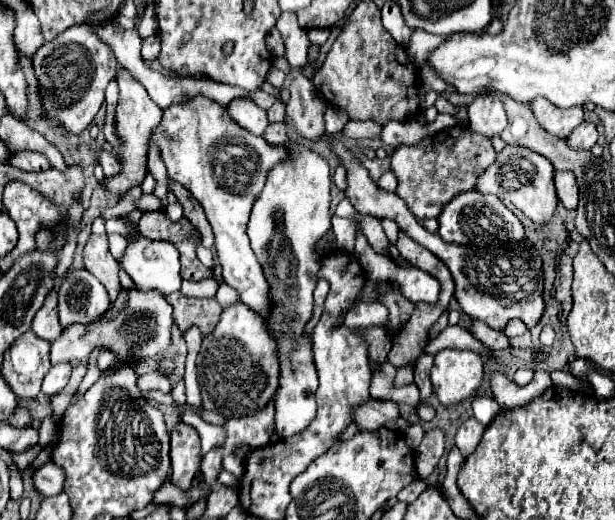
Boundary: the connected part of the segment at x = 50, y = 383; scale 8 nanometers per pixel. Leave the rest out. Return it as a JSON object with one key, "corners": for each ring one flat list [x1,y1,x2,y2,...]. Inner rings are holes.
{"corners":[[67,362,55,364,55,366,51,366,49,374,45,376,41,390,45,394,53,396,53,394,57,394,57,392,61,392,65,388,65,384,69,382,69,376,71,376,71,364,67,364]]}

